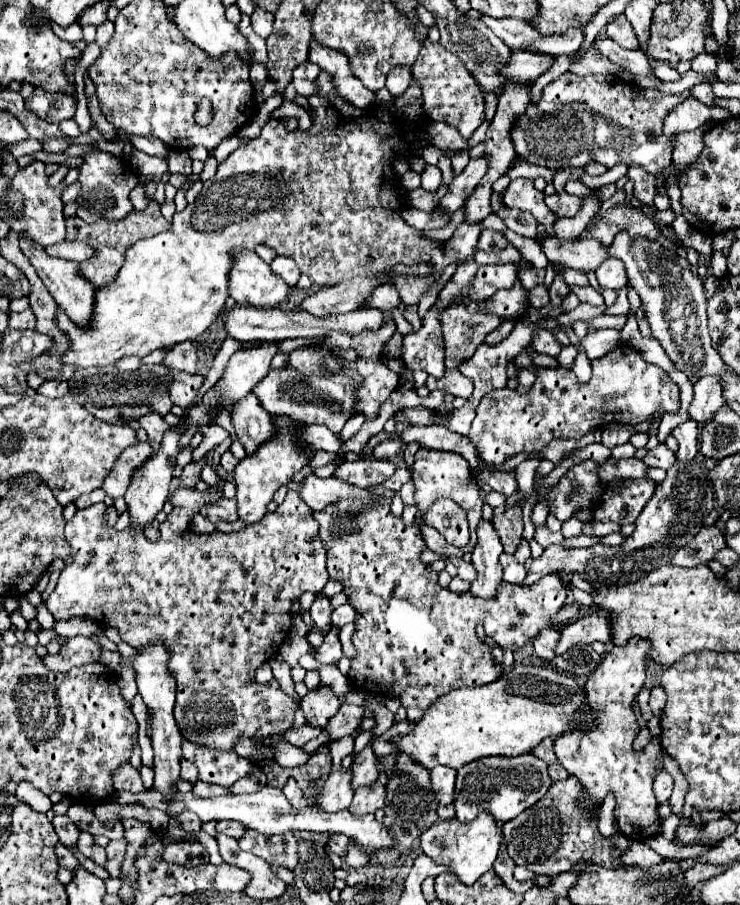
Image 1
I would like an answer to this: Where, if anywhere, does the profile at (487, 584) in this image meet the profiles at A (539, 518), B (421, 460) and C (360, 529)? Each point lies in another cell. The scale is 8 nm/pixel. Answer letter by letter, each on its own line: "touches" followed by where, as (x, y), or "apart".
A: apart
B: touches (476, 535)
C: touches (485, 597)

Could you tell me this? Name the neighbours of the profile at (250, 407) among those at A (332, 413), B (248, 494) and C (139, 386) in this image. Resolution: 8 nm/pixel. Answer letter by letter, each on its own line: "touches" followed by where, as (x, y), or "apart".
A: touches (260, 403)
B: touches (265, 441)
C: apart

